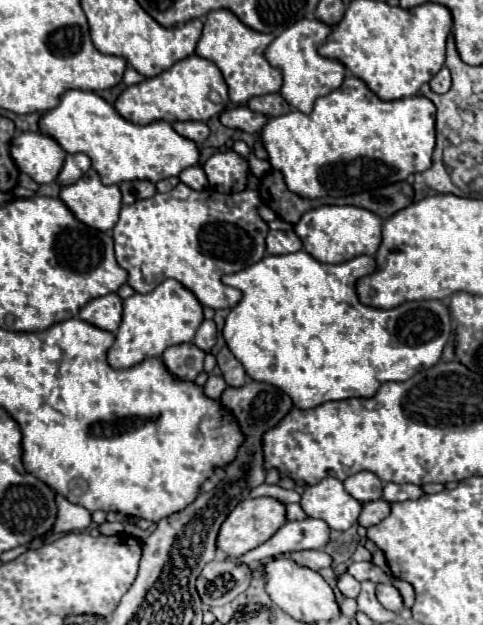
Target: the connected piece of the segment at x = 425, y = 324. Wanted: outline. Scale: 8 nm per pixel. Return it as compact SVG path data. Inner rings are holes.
M297 251L289 255L267 255L251 267L225 275L221 281L243 293L223 327L223 339L229 351L241 361L251 379L281 387L293 399L293 405L301 409L313 409L321 403L349 397L371 397L387 381L405 381L417 371L433 367L451 335L447 307L439 301L403 303L387 311L361 305L355 295L355 281L373 271L375 259L367 255L327 265L313 259L307 251Z

